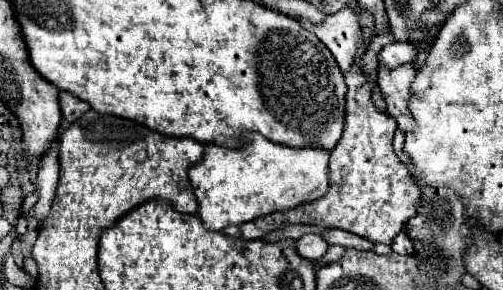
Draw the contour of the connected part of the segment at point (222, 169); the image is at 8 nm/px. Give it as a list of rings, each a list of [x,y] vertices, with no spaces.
[[[248,134],[246,144],[240,148],[206,144],[202,160],[188,168],[188,178],[198,200],[198,216],[210,230],[224,230],[226,226],[238,226],[264,214],[284,212],[304,202],[314,202],[328,192],[328,158],[330,154],[320,148],[288,148],[272,144],[262,134]]]

